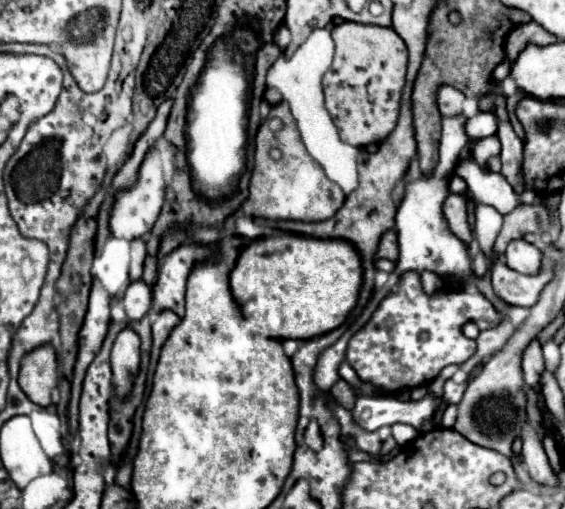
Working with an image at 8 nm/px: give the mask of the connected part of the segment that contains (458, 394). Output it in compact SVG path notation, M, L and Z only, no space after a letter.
M446 380L442 400L448 402L448 404L458 404L458 400L462 400L462 394L464 394L465 390L466 382L462 382L462 384L454 384L452 380Z

